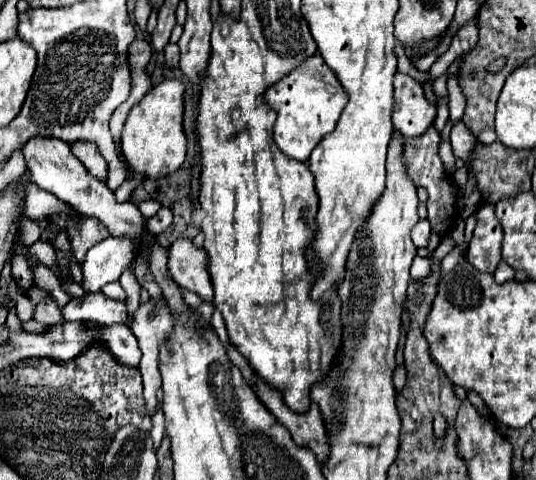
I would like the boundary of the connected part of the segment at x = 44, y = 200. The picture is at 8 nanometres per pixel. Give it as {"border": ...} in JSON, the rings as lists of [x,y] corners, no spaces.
{"border":[[[27,182],[25,186],[25,208],[23,216],[30,220],[40,221],[48,218],[49,214],[71,214],[71,206],[55,198],[53,194],[41,190],[33,182]]]}

